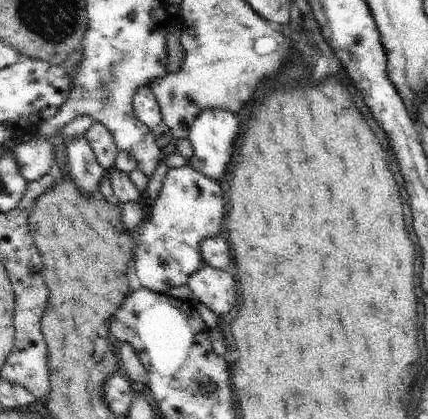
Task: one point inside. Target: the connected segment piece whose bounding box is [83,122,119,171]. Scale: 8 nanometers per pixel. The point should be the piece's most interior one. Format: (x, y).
(98, 136)

